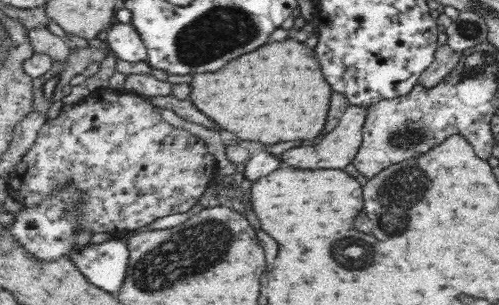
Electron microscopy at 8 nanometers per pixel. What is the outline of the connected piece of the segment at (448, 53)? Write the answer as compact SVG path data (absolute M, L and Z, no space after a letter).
M439 45L434 52L433 62L420 74L418 85L423 88L437 86L457 65L463 53L453 50L449 45Z

